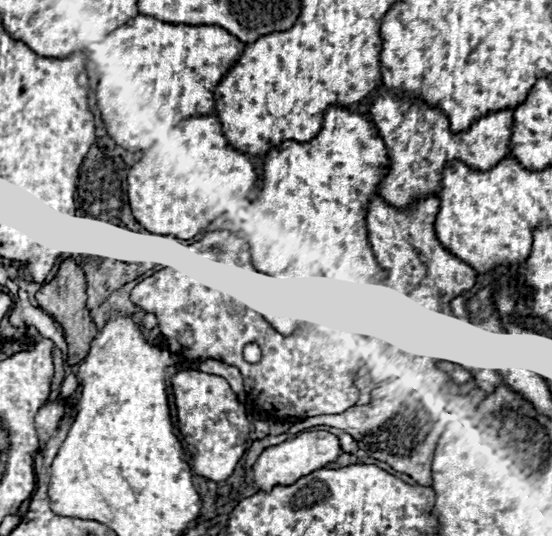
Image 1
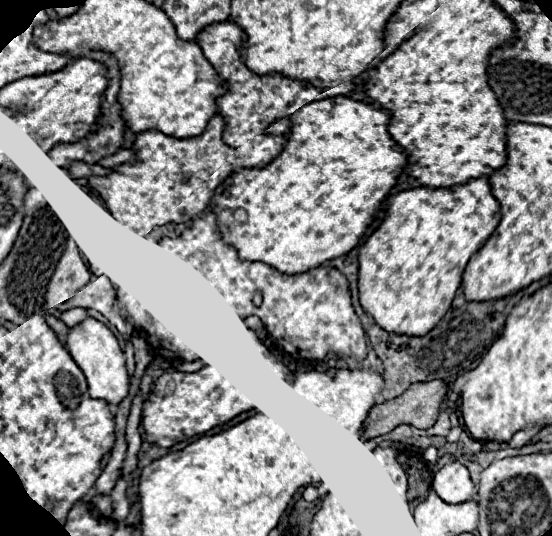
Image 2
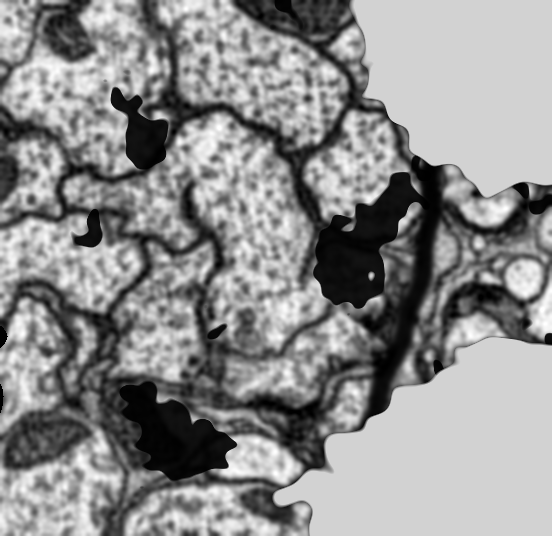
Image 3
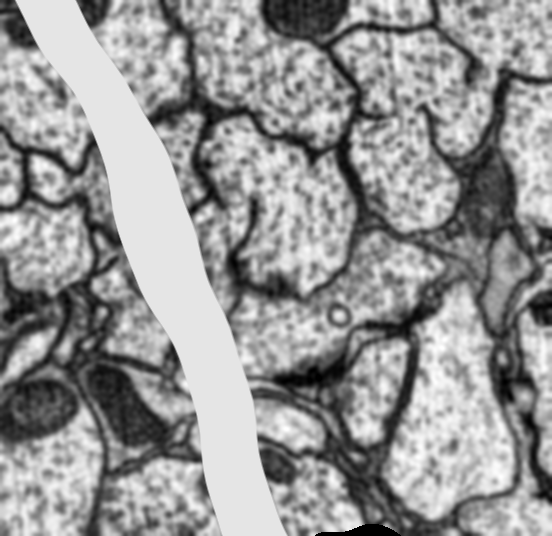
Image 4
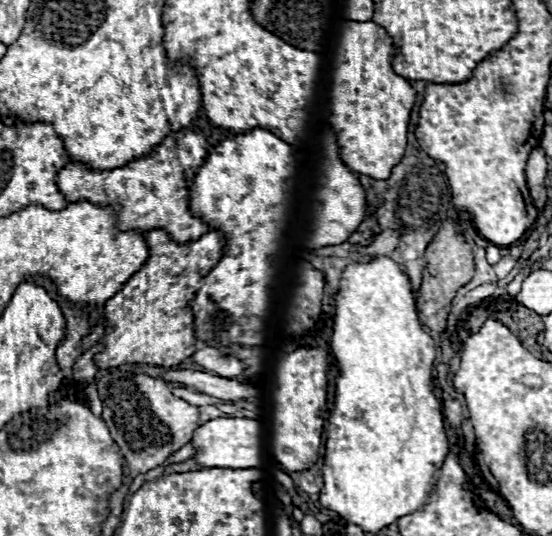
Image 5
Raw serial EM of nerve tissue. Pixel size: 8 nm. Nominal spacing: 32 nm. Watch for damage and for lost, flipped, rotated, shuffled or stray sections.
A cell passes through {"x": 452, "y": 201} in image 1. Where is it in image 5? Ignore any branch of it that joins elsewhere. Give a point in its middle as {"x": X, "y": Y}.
{"x": 78, "y": 249}

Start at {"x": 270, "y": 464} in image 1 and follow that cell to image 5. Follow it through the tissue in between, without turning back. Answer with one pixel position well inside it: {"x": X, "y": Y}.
{"x": 224, "y": 443}

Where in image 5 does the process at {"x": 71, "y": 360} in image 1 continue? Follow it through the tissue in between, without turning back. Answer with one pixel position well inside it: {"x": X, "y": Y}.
{"x": 451, "y": 266}

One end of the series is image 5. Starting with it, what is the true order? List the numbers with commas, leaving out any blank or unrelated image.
5, 3, 2, 4, 1

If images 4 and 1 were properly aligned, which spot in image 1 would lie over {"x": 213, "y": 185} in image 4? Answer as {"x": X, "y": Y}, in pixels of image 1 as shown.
{"x": 378, "y": 188}

